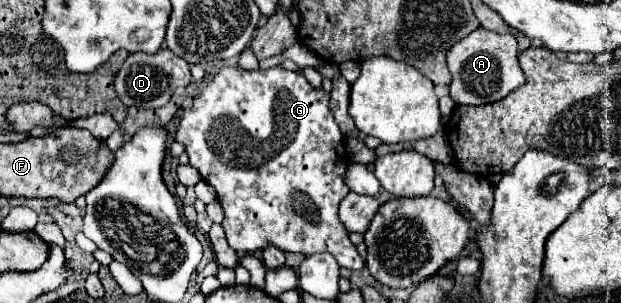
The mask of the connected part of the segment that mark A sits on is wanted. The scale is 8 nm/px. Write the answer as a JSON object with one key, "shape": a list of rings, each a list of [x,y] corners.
{"shape":[[[478,27],[448,51],[448,69],[452,73],[450,97],[458,105],[486,105],[504,99],[508,93],[526,83],[518,65],[518,43],[512,33],[488,31]]]}

